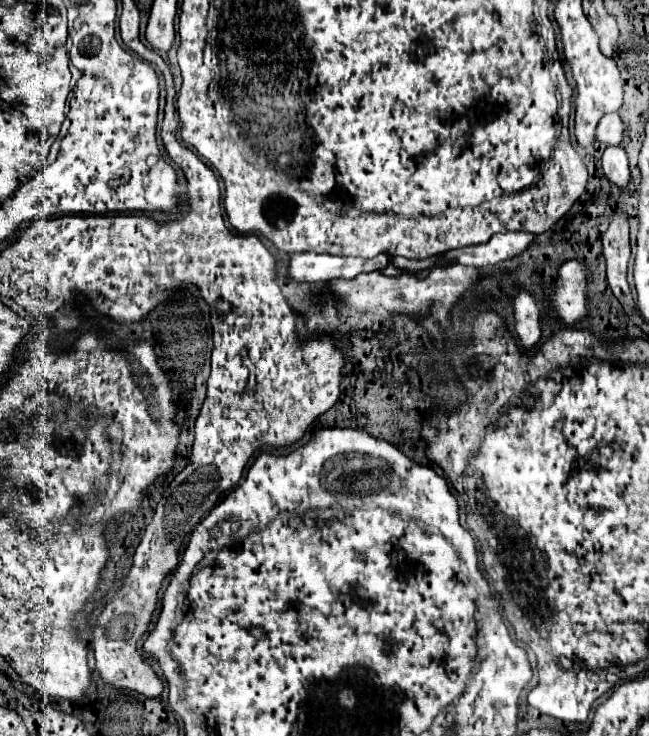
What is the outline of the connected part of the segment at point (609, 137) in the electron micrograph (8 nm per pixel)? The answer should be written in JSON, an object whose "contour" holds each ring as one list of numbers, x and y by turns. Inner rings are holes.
{"contour":[[608,113,600,119,596,127,596,141,604,145,620,145,622,133,624,133,624,127,618,113]]}

